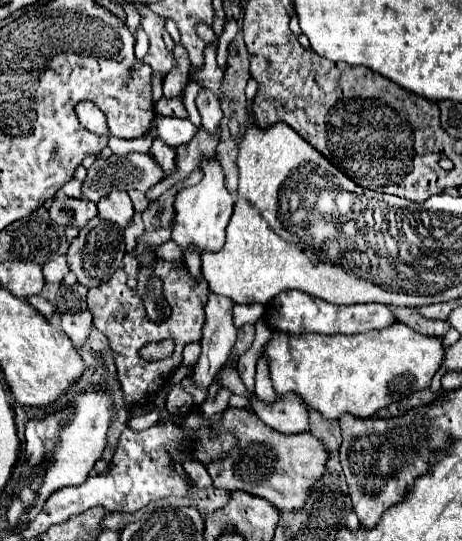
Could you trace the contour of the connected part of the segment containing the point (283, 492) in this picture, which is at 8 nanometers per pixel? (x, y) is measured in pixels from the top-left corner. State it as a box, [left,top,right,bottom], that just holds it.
[206,407,328,511]

